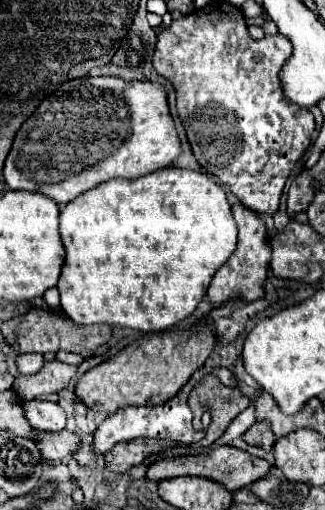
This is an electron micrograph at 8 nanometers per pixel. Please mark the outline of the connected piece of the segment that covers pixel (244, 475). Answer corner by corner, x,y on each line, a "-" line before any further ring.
222,445
222,447
216,447
216,449
212,449
208,453
200,453
200,455
182,455
182,457
174,457
174,459
168,459
168,457
158,459
158,461
148,465
146,479
162,481
162,479
172,479
172,477
182,477
182,475
196,475
196,477
214,479
214,481
222,483
228,491
234,491
234,489
242,489
242,487
252,485
256,479
264,477
270,469
272,467
268,465
268,461
254,457
246,451
240,451
236,447

